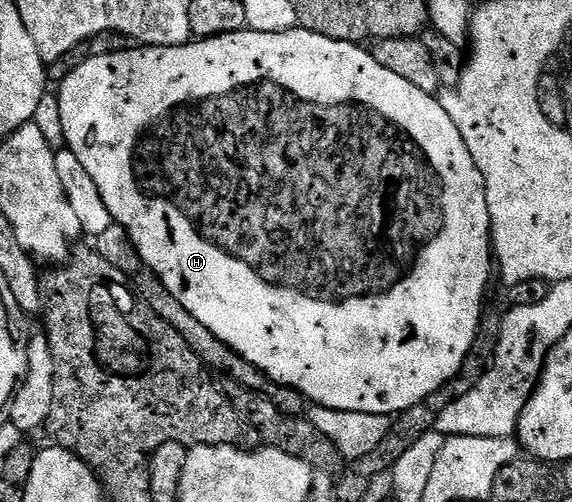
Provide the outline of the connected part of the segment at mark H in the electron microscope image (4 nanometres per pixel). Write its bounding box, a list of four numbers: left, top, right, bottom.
[59,28,494,416]

